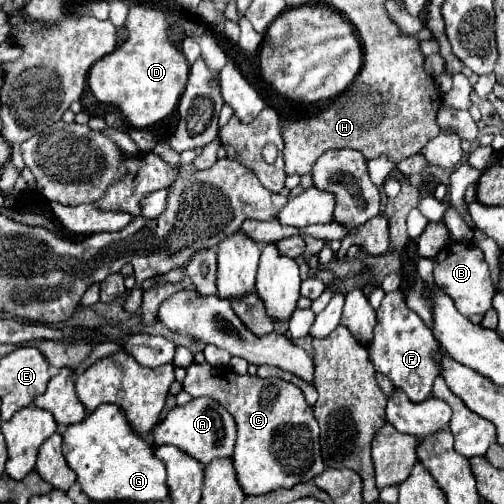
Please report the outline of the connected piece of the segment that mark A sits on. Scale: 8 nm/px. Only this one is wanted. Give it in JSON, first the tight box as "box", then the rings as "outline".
{"box":[153,398,237,466],"outline":[[[195,398],[185,406],[175,406],[159,424],[153,428],[153,446],[173,444],[185,454],[207,466],[215,458],[231,458],[237,438],[233,416],[211,398]]]}

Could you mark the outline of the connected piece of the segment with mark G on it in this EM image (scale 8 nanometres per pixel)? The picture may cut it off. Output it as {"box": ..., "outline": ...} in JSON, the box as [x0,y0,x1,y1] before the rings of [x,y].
{"box":[63,404,169,502],"outline":[[[103,404],[103,408],[91,412],[83,422],[65,428],[63,454],[69,468],[77,474],[81,490],[95,502],[153,502],[169,498],[165,482],[165,464],[155,458],[151,444],[139,440],[139,436],[135,436],[135,432],[127,428],[127,420],[119,416],[119,408],[111,408],[111,404]]]}

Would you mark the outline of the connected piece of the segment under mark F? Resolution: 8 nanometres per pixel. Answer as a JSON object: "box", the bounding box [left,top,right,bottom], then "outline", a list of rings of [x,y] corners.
{"box":[369,292,439,402],"outline":[[[401,292],[385,294],[379,310],[377,310],[377,326],[375,338],[369,344],[369,362],[381,374],[385,374],[395,388],[403,390],[409,400],[423,402],[431,396],[431,384],[439,376],[439,366],[433,362],[433,354],[439,348],[433,332],[425,326],[425,322],[407,308]]]}

